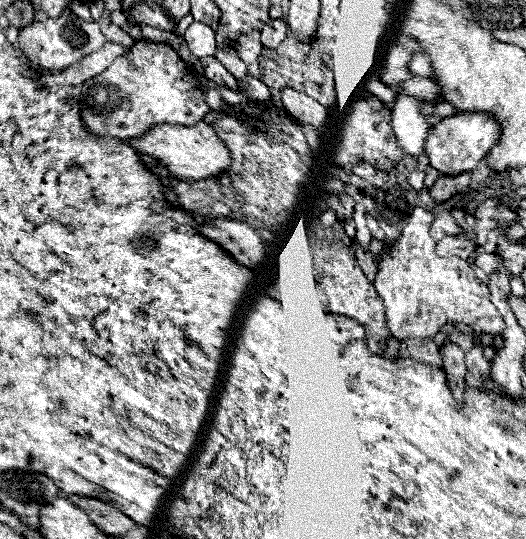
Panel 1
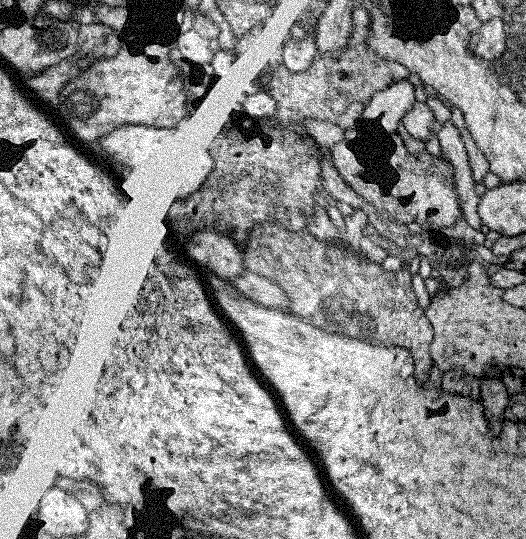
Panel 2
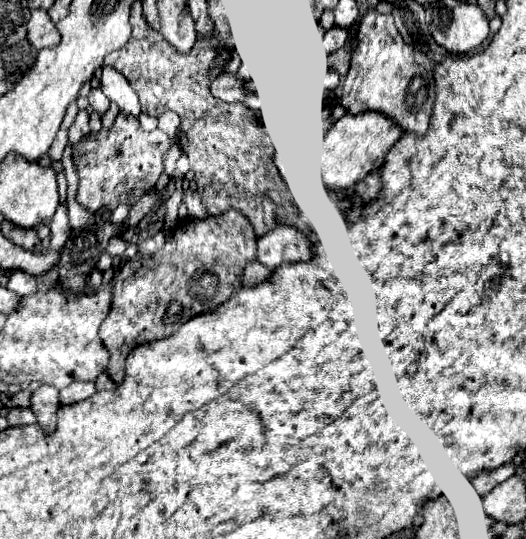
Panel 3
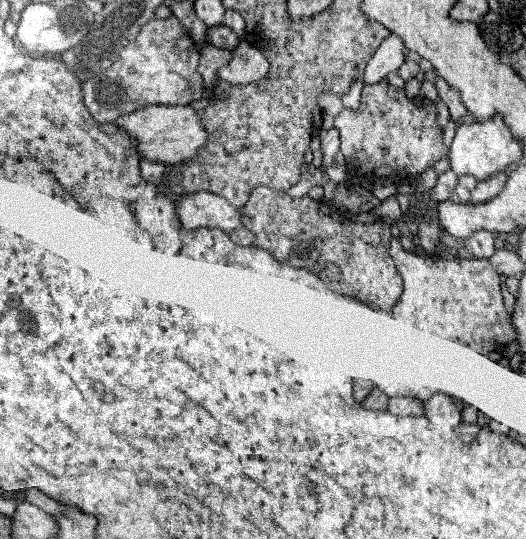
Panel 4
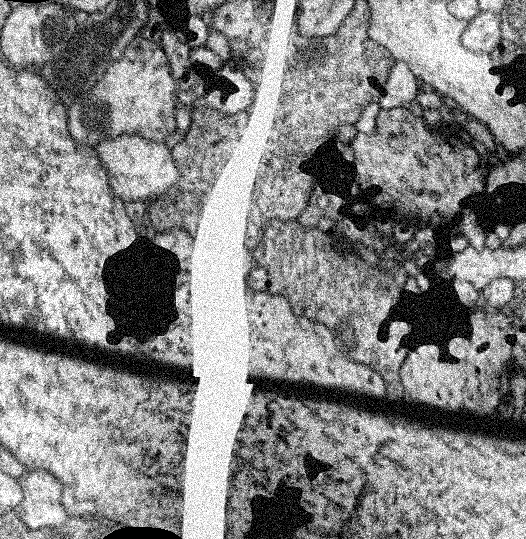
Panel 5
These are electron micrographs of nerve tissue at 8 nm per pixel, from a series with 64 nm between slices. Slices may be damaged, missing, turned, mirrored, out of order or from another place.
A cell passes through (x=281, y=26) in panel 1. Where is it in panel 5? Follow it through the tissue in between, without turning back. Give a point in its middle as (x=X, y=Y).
(x=322, y=12)

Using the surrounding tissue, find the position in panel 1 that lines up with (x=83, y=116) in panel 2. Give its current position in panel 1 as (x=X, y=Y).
(x=103, y=114)

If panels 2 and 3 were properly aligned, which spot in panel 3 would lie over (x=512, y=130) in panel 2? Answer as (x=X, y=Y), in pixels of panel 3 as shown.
(x=23, y=112)

